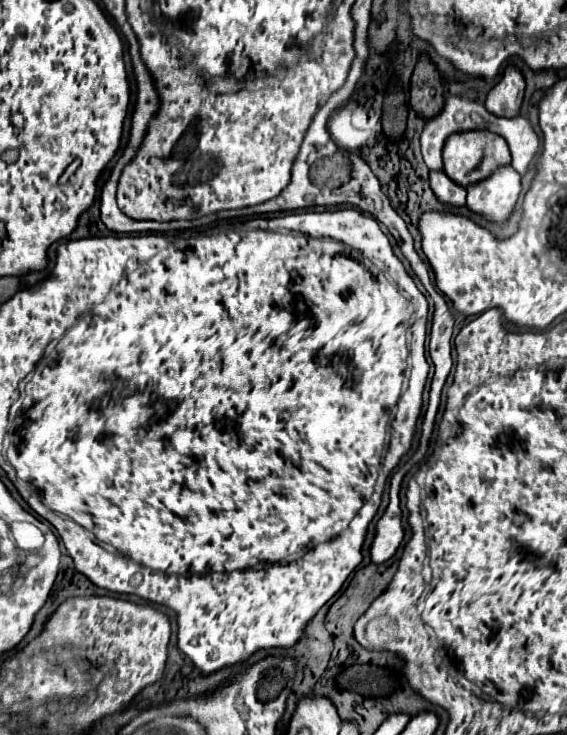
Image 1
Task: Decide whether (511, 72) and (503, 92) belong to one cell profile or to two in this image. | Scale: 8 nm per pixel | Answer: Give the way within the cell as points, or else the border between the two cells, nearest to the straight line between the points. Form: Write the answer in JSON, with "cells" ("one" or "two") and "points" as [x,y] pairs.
{"cells":"one","points":[[509,83]]}

